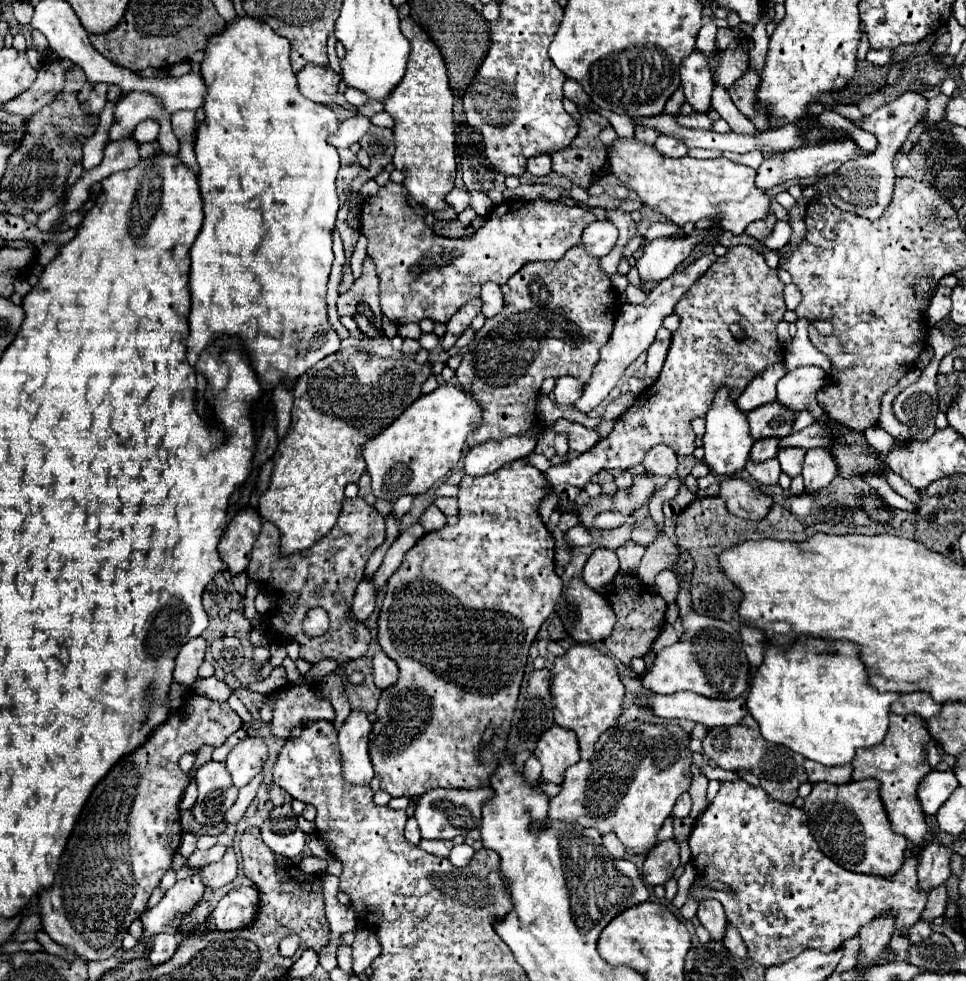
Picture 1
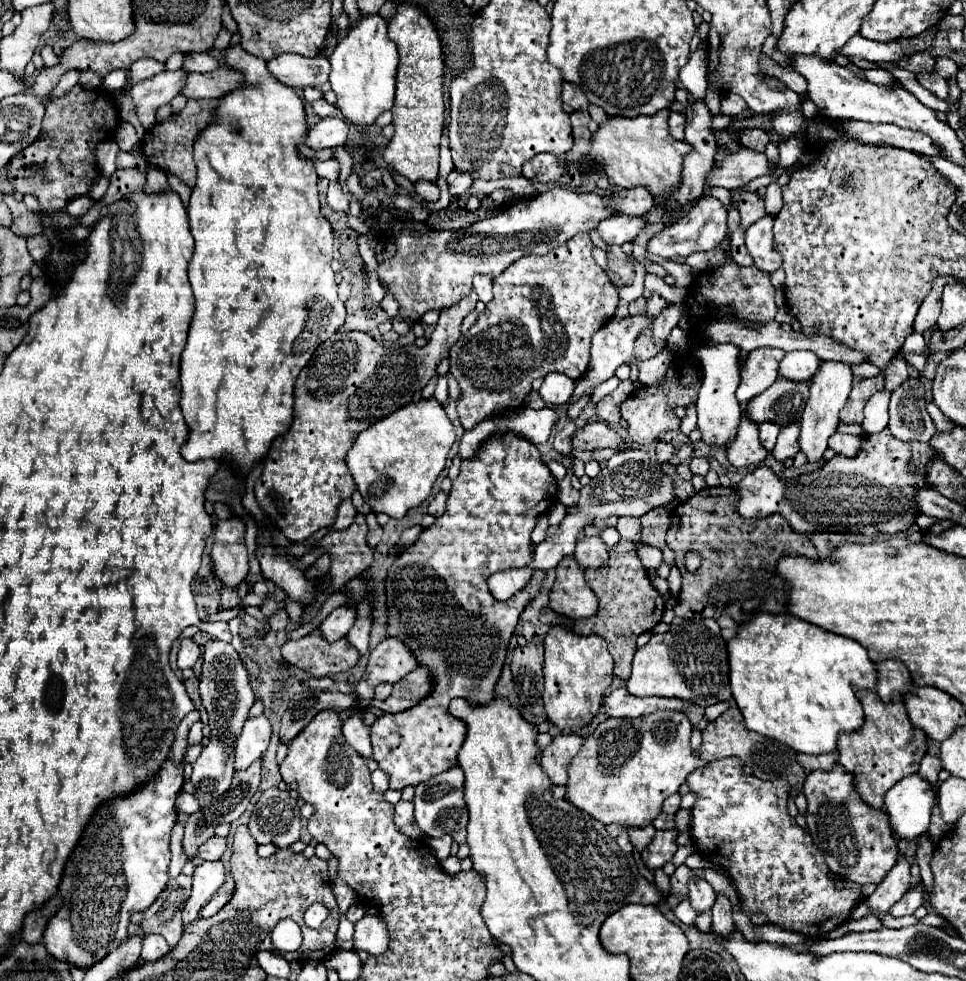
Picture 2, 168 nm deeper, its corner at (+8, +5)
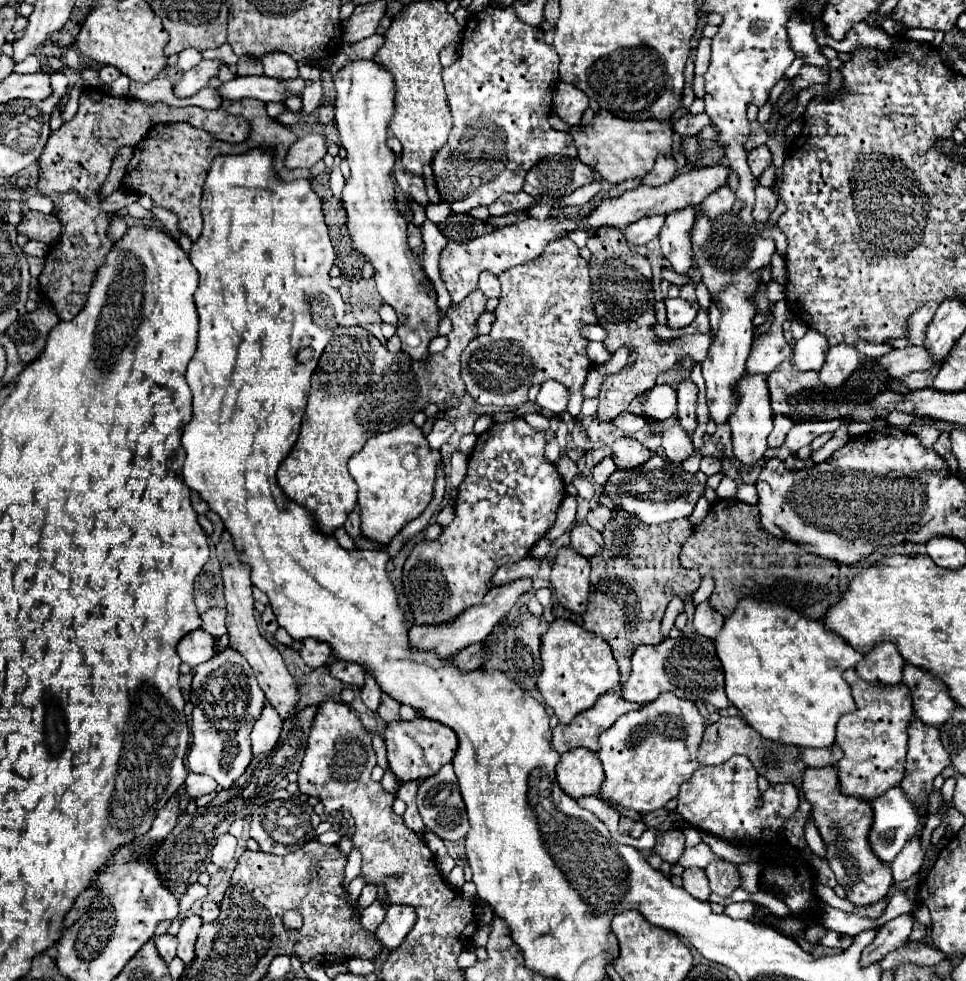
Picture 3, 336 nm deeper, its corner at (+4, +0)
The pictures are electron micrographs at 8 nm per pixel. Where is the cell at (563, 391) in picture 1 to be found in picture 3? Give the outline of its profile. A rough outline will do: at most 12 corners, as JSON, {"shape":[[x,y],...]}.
{"shape":[[554,380],[542,384],[536,402],[556,414],[568,406],[570,392]]}

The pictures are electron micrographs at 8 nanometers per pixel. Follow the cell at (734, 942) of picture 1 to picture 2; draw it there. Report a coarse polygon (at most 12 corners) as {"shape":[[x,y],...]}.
{"shape":[[718,895],[712,907],[712,931],[718,937],[734,931],[732,903]]}

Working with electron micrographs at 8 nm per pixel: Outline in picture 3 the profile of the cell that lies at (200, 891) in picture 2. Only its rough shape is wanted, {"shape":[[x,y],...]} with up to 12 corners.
{"shape":[[190,916],[178,932],[178,958],[190,964],[194,958],[200,916]]}

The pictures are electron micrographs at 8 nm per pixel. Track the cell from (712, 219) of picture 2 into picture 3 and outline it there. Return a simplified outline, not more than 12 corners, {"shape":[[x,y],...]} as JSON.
{"shape":[[730,186],[718,188],[700,204],[700,212],[716,218],[730,212],[736,196]]}

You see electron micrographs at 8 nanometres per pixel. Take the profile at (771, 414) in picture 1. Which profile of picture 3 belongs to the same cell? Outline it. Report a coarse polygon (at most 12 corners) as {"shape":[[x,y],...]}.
{"shape":[[876,358],[828,392],[818,372],[768,376],[774,414],[794,422],[850,420],[890,382]]}

